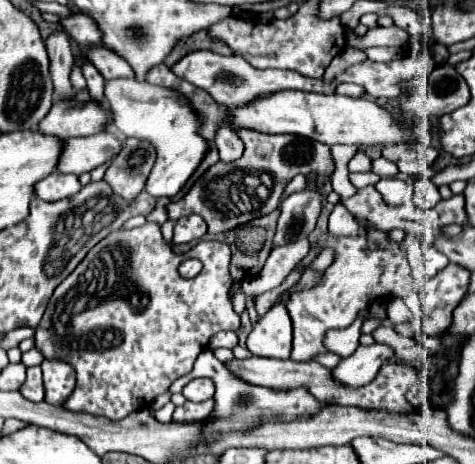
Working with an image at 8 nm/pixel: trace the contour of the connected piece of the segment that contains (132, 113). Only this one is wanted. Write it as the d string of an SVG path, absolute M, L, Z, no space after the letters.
M134 79L106 81L104 95L110 113L114 113L116 129L128 137L134 135L138 139L150 141L158 151L156 165L152 167L144 191L152 197L174 197L184 187L188 177L196 171L204 153L210 147L198 135L198 115L192 111L192 107L180 93Z

